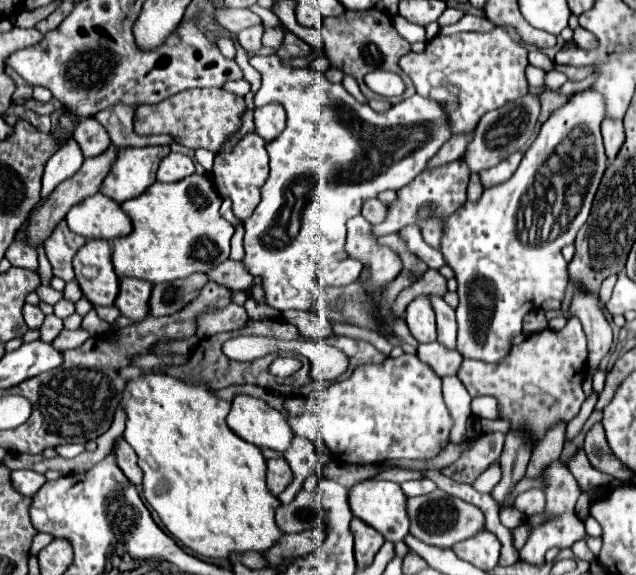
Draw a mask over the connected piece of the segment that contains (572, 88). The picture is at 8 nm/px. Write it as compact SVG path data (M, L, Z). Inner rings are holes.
M592 74L583 81L579 82L567 81L563 86L561 86L561 88L559 88L559 90L557 90L557 92L563 95L571 96L576 92L580 92L590 88L594 84L596 79L597 75Z

